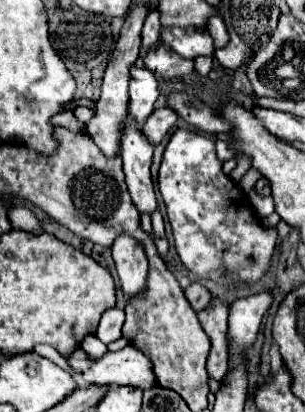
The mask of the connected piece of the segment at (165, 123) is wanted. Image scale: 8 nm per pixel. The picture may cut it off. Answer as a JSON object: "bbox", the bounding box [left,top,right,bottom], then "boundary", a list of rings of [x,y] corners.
{"bbox":[143,107,177,145],"boundary":[[[157,107],[143,123],[143,133],[149,137],[153,145],[157,145],[165,137],[165,133],[175,125],[175,121],[177,121],[177,113],[173,109]]]}

